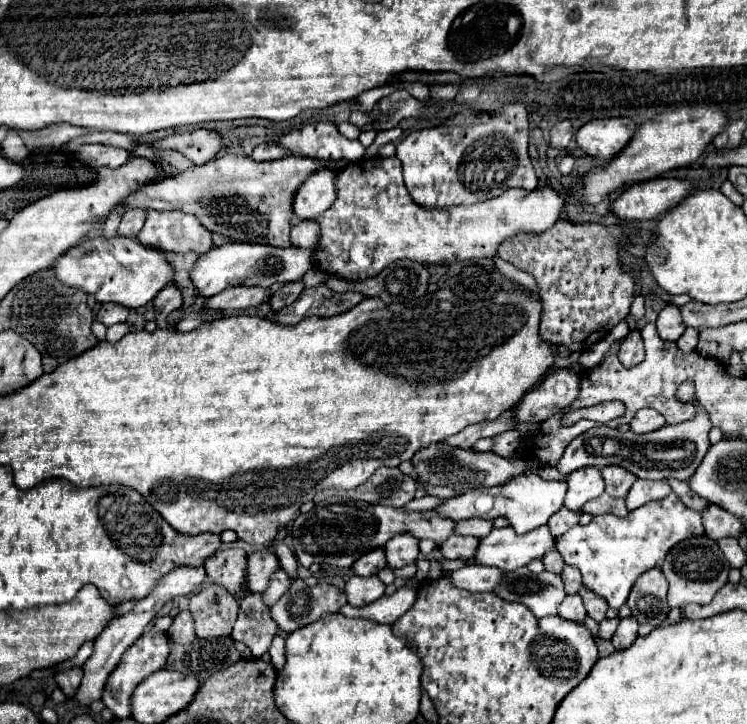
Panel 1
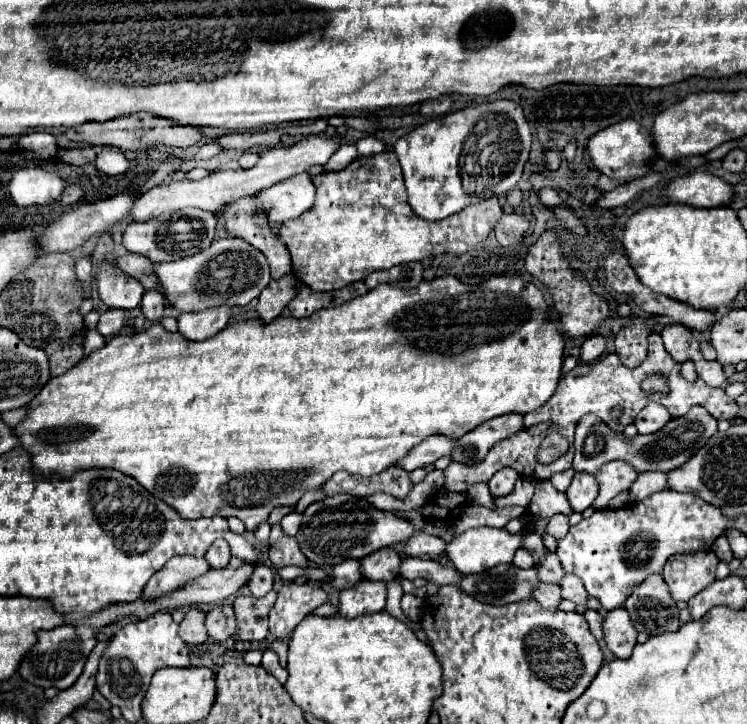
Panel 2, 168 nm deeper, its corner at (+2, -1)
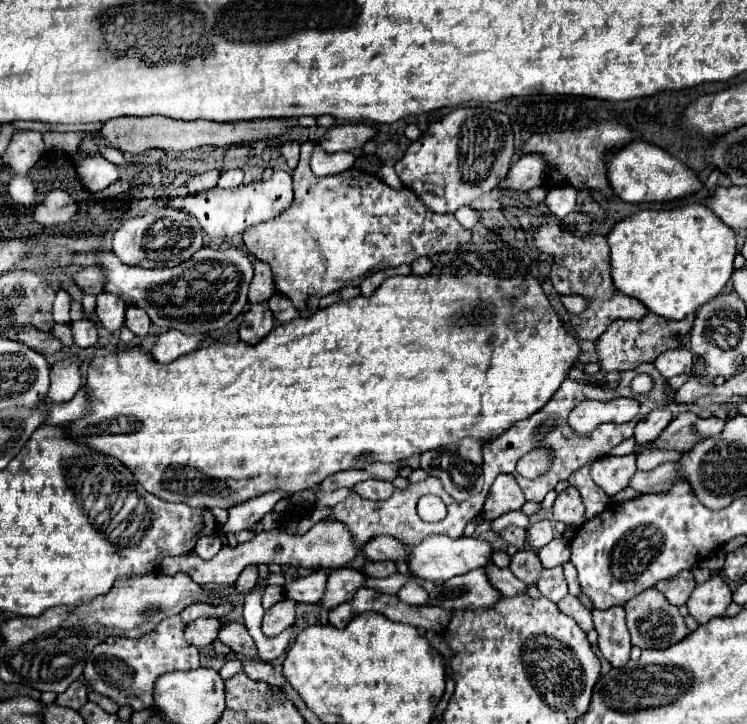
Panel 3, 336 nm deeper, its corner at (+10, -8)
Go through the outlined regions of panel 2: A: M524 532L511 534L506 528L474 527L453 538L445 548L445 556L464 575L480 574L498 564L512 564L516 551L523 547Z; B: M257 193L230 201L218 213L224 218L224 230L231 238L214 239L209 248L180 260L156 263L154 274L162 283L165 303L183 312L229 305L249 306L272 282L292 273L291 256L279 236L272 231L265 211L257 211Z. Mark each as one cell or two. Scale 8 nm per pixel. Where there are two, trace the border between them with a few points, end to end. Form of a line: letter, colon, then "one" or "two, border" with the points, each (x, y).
A: one
B: two, border (231, 237), (235, 236), (245, 239), (253, 245), (266, 258), (273, 278)

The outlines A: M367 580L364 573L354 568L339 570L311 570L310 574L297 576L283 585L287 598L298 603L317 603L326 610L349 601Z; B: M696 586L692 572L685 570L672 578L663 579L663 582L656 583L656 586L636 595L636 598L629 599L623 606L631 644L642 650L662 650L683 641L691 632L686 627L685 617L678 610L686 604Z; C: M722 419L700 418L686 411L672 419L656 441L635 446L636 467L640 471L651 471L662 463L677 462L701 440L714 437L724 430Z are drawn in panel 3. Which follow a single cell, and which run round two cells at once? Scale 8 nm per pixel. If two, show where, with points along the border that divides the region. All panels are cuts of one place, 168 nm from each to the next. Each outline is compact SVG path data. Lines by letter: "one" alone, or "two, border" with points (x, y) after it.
A: two, border (328, 571), (326, 585), (319, 603)
B: two, border (655, 588), (672, 604), (678, 607)
C: two, border (685, 452), (672, 448), (647, 448), (635, 453)

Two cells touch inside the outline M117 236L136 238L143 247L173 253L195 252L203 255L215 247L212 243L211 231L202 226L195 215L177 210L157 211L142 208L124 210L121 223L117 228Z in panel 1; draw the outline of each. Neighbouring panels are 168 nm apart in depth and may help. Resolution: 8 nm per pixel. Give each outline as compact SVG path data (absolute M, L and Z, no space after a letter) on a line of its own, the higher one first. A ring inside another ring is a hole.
M135 208L124 210L121 223L117 228L117 236L135 238L142 230L147 217L147 209Z
M147 210L144 226L135 238L143 247L173 253L203 255L215 247L211 231L195 215L177 210Z

